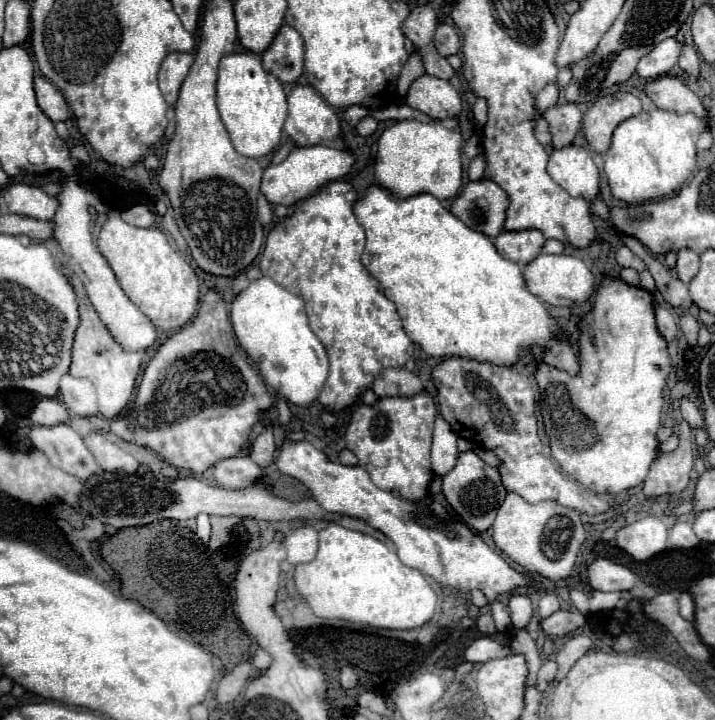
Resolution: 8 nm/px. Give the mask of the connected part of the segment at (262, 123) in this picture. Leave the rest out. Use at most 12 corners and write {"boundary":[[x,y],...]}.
{"boundary":[[259,55],[221,59],[217,109],[241,155],[279,145],[287,97]]}

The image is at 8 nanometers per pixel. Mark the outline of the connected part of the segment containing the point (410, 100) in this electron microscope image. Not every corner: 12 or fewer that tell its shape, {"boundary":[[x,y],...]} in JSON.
{"boundary":[[421,75],[401,99],[433,119],[463,109],[449,81]]}

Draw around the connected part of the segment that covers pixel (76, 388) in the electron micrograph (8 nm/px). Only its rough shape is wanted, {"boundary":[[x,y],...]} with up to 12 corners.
{"boundary":[[71,375],[61,379],[61,397],[75,415],[99,413],[95,387]]}

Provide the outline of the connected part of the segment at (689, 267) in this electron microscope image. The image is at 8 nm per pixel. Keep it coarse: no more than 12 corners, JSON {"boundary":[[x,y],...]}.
{"boundary":[[691,249],[677,253],[677,275],[689,283],[699,271],[699,255]]}

